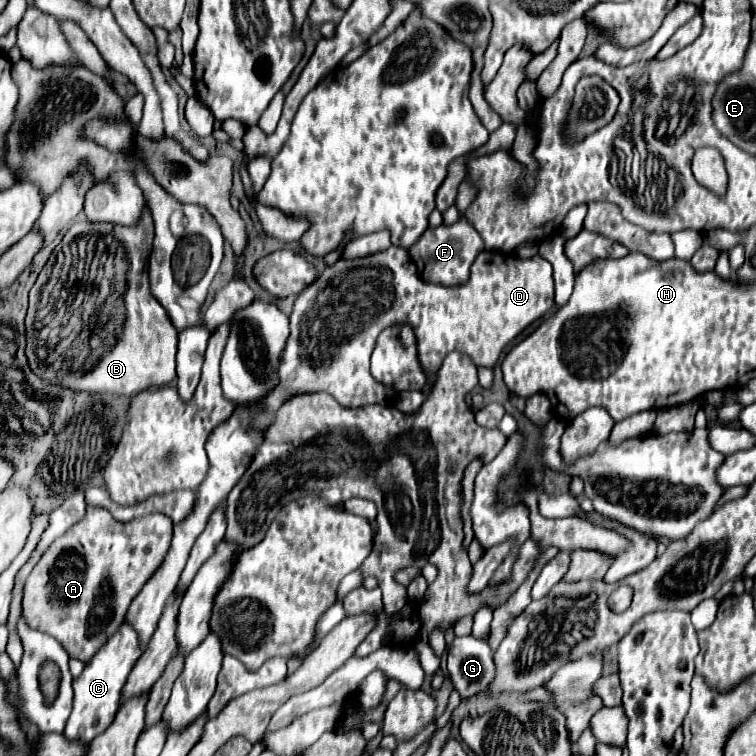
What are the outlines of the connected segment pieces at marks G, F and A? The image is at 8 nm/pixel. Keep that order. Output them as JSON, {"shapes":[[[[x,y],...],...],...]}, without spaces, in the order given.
{"shapes":[[[[456,637],[446,651],[448,673],[454,689],[462,699],[484,695],[490,689],[496,667],[494,651],[488,643],[468,637]]],[[[460,217],[450,227],[440,225],[436,229],[426,229],[426,233],[422,233],[422,237],[408,249],[420,277],[424,281],[438,281],[442,285],[460,285],[466,281],[466,277],[470,277],[470,265],[480,251],[484,251],[484,241],[466,217]]],[[[88,507],[86,517],[58,537],[28,575],[24,585],[28,625],[52,635],[70,657],[88,663],[118,629],[118,623],[124,621],[130,601],[162,563],[170,537],[172,521],[162,513],[150,513],[126,523],[114,519],[112,523],[106,509]]]]}

